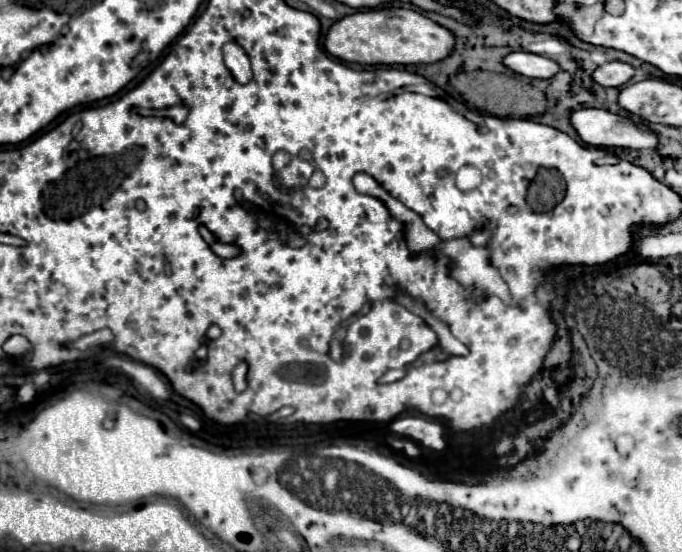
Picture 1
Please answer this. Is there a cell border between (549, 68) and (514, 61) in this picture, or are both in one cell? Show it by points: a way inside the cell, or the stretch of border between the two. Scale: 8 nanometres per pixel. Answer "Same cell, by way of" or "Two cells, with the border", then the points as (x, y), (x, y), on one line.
Same cell, by way of (532, 66)

